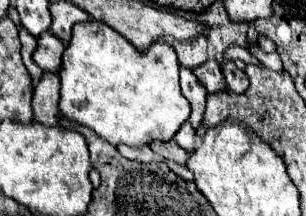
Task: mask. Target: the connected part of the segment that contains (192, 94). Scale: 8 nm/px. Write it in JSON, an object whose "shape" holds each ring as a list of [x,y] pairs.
{"shape":[[[180,68],[180,84],[182,84],[182,94],[190,100],[192,106],[192,114],[190,114],[190,122],[194,128],[200,126],[202,116],[204,116],[204,104],[206,104],[206,90],[204,86],[196,80],[196,76],[192,74],[192,70],[188,68]]]}

